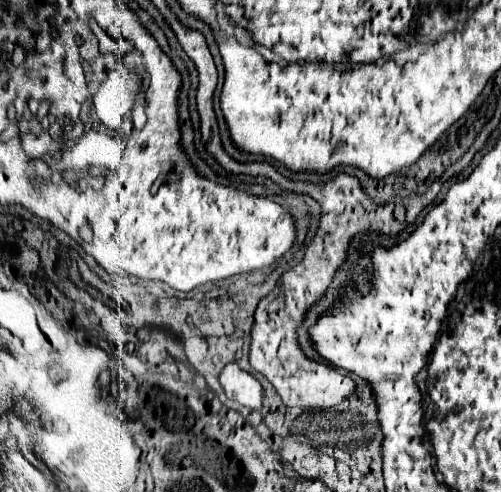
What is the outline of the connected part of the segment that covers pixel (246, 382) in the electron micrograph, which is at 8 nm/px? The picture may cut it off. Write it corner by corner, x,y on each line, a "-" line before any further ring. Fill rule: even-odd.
228,364
220,374
220,384
230,400
236,400
238,404
250,408
250,410
262,410
264,406
264,390
260,382
244,372
238,364

